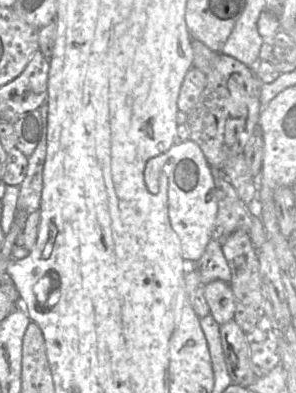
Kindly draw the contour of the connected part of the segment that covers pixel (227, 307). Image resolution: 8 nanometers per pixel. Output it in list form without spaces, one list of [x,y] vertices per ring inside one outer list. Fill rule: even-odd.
[[[222,280],[210,282],[204,286],[204,296],[210,314],[220,326],[233,320],[236,305],[230,283]]]

